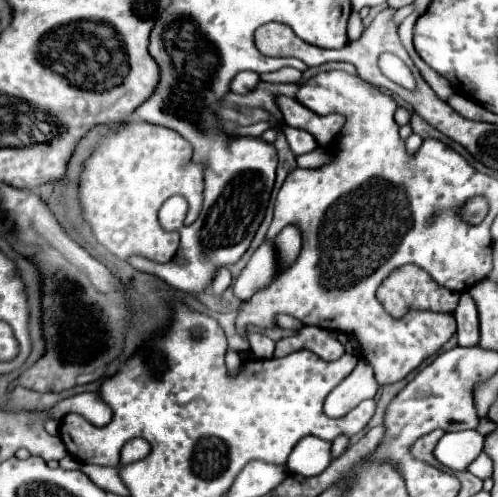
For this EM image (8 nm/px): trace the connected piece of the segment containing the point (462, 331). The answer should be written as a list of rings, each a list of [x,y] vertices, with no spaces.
[[[470,293],[460,295],[458,309],[454,311],[457,330],[458,345],[463,347],[474,347],[480,341],[480,321],[478,321],[478,307]]]

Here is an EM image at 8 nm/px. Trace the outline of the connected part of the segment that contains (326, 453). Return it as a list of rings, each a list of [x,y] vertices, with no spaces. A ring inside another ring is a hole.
[[[308,435],[296,443],[286,461],[286,467],[290,473],[314,477],[322,473],[330,465],[330,461],[332,461],[332,441]]]

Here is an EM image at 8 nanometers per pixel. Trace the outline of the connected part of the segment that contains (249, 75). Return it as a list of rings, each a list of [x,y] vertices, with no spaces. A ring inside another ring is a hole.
[[[242,71],[242,73],[238,73],[232,79],[230,91],[232,93],[248,93],[248,91],[252,91],[258,85],[258,81],[260,81],[258,73],[254,73],[254,71]]]

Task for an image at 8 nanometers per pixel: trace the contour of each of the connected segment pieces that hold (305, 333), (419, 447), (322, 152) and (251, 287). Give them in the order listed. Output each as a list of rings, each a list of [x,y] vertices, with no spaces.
[[[302,327],[300,331],[296,331],[296,335],[276,341],[274,357],[286,357],[298,349],[308,349],[324,361],[334,361],[344,353],[342,343],[338,343],[338,339],[330,335],[330,331],[320,327]]]
[[[432,431],[430,435],[424,435],[420,441],[416,441],[416,445],[414,445],[414,449],[412,449],[412,455],[414,455],[416,459],[422,459],[422,461],[430,463],[430,465],[438,465],[436,457],[434,457],[434,447],[436,447],[436,443],[440,441],[442,435],[444,435],[442,431]]]
[[[321,147],[313,152],[297,157],[297,165],[301,168],[315,169],[322,167],[330,161],[329,152]]]
[[[266,241],[254,251],[248,265],[234,281],[234,295],[240,301],[248,301],[256,291],[260,291],[260,287],[266,287],[266,283],[274,279],[276,279],[276,253],[272,243]]]

